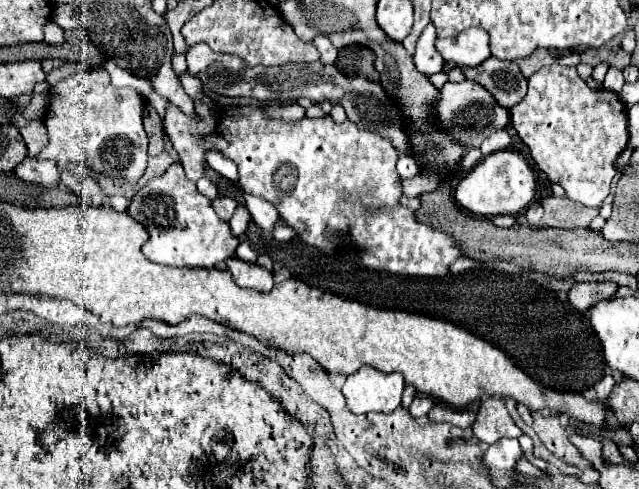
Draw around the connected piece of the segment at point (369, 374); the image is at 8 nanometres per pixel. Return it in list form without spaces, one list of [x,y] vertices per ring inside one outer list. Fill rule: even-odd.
[[[370,365],[360,367],[356,373],[346,377],[344,397],[352,413],[382,411],[390,413],[400,407],[404,391],[404,377],[396,373],[382,373]]]

